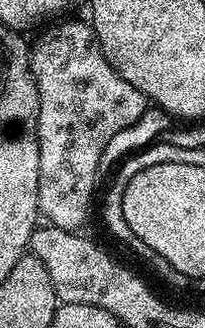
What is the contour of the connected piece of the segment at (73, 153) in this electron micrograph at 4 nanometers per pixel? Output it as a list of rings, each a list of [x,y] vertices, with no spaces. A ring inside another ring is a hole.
[[[65,20],[62,22],[62,24],[52,24],[53,23],[50,23],[48,27],[44,29],[44,31],[46,30],[46,32],[43,33],[37,41],[32,41],[31,47],[29,49],[29,69],[31,70],[31,74],[35,78],[35,86],[37,87],[37,93],[39,94],[39,120],[37,122],[37,137],[39,138],[39,186],[37,187],[37,211],[42,217],[44,217],[44,219],[45,216],[47,219],[49,219],[46,221],[48,221],[48,223],[52,225],[52,227],[62,228],[63,230],[67,230],[68,232],[77,232],[78,230],[84,229],[81,227],[84,226],[85,219],[87,219],[89,216],[89,207],[91,207],[93,204],[93,187],[95,187],[96,184],[99,183],[97,171],[99,170],[99,160],[103,155],[103,150],[106,149],[107,144],[109,143],[109,141],[111,141],[111,138],[114,138],[115,134],[118,134],[121,130],[126,130],[127,127],[135,123],[135,121],[145,112],[147,101],[144,94],[142,94],[139,90],[135,90],[135,86],[131,86],[131,82],[127,82],[127,78],[123,78],[122,76],[120,76],[120,74],[116,72],[111,66],[111,62],[107,62],[107,58],[103,54],[103,50],[99,46],[99,42],[97,41],[97,36],[93,32],[92,23],[85,21],[84,24],[84,22],[81,20]]]

